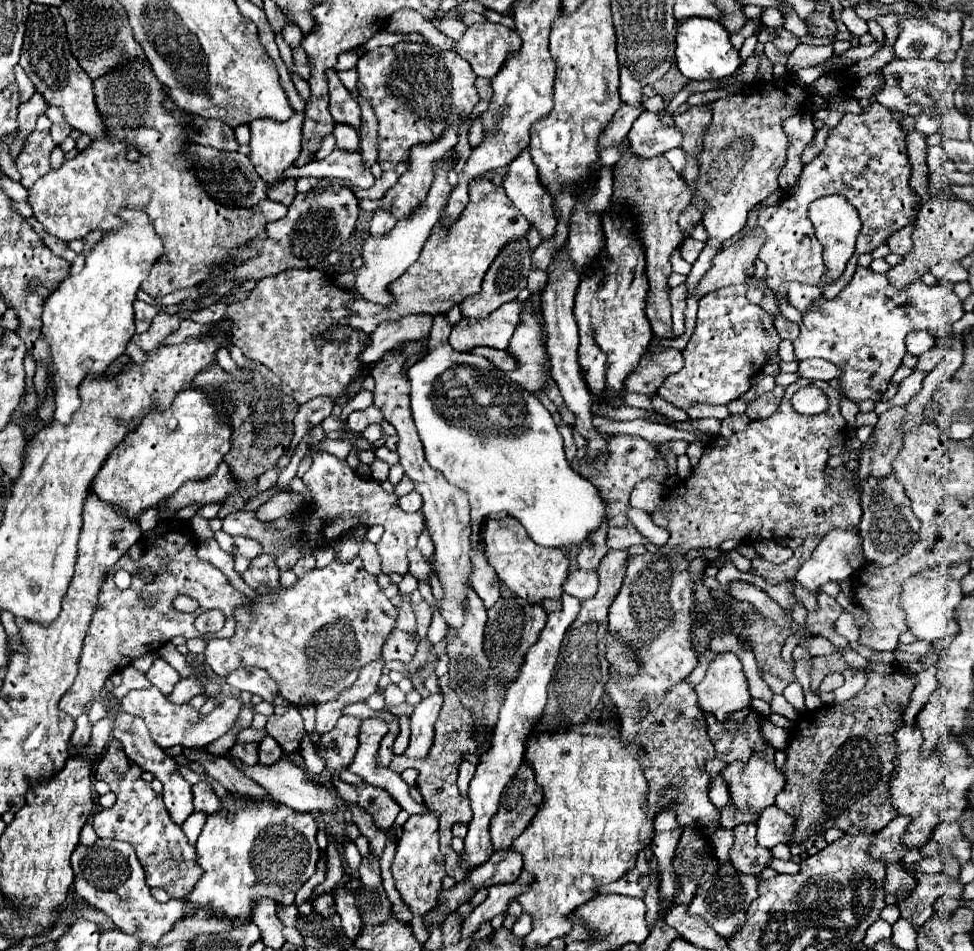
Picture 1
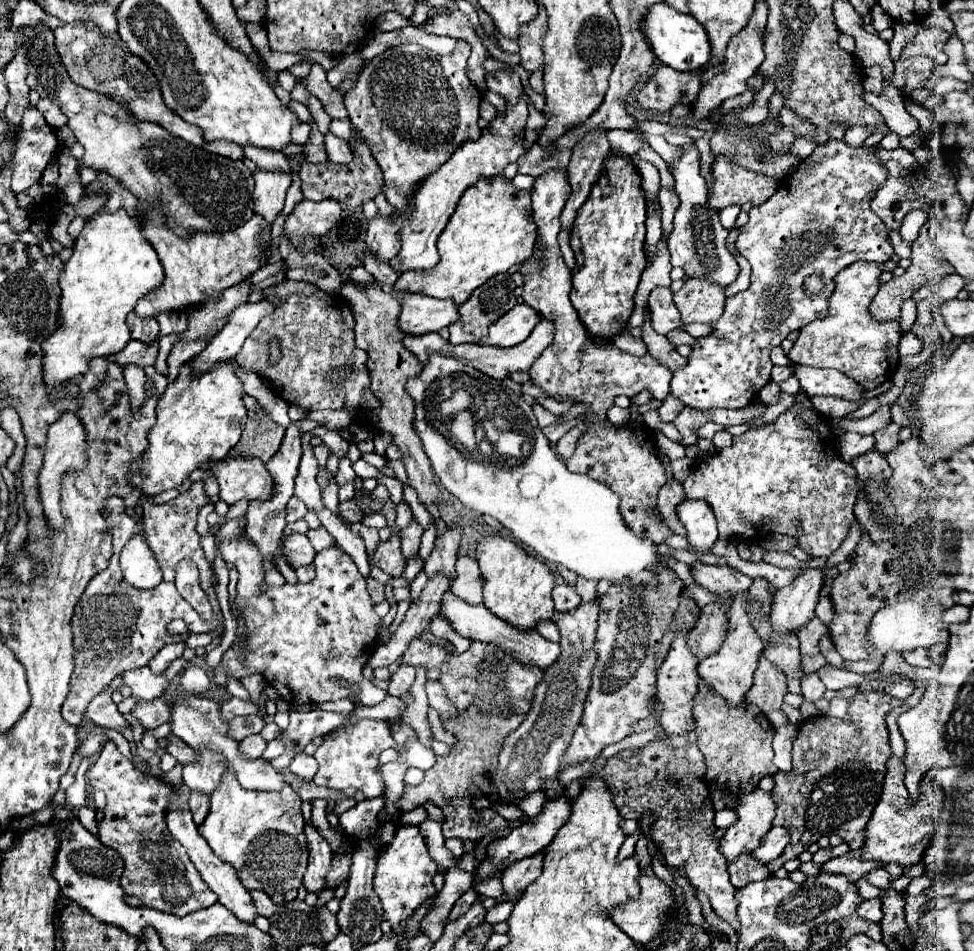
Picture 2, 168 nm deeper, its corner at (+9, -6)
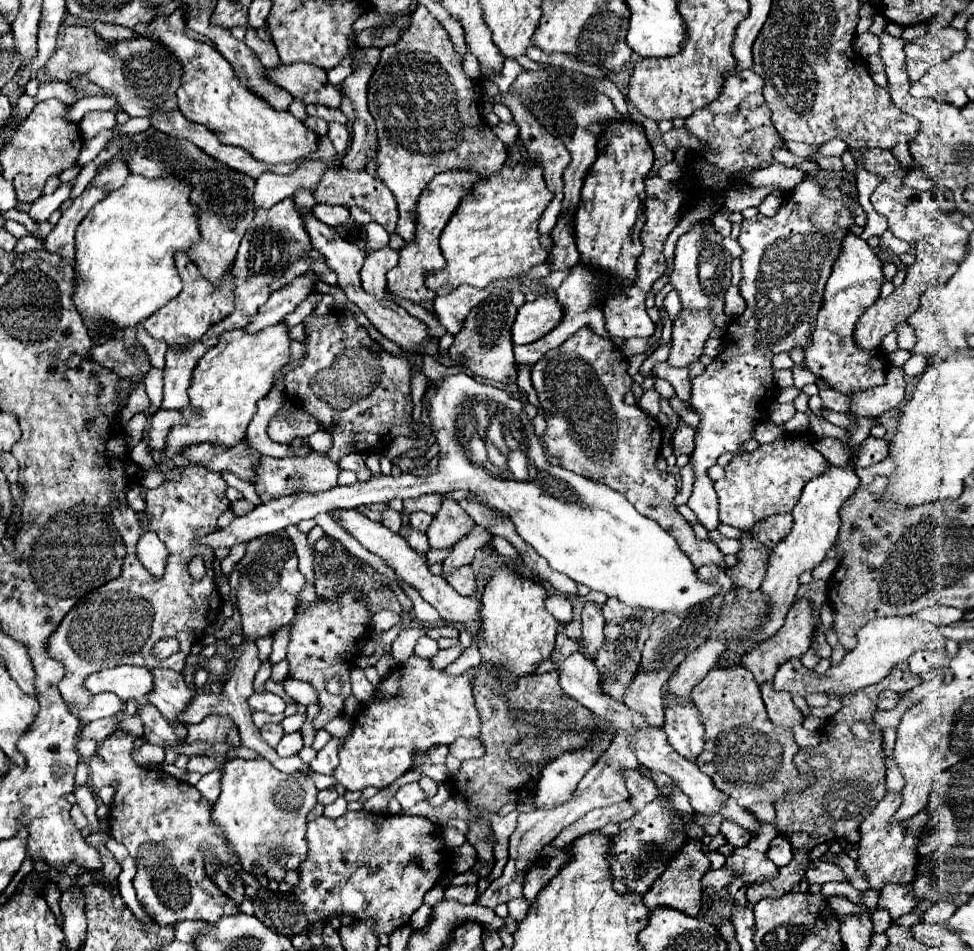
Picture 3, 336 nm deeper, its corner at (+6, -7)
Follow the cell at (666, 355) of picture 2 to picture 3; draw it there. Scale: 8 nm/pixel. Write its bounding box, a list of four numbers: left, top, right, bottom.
[652,362,704,404]

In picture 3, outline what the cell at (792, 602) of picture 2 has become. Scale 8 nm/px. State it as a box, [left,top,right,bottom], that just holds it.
[742,598,814,686]

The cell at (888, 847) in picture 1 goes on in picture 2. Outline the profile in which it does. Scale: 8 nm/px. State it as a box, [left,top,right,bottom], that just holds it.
[823,849,885,881]

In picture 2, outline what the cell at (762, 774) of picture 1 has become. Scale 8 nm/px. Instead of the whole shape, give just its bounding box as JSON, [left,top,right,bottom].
[721,789,775,861]

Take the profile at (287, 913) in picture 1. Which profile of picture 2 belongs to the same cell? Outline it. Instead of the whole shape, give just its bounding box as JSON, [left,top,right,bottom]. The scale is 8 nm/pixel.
[251,891,279,917]

